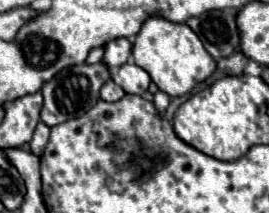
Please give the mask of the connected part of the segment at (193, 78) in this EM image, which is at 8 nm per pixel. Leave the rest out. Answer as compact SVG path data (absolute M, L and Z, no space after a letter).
M158 16L148 18L142 24L142 30L136 34L136 40L132 44L132 56L134 62L144 68L150 74L152 82L168 96L188 94L198 82L206 80L216 70L214 58L202 46L192 28L188 28L188 24L174 24Z

